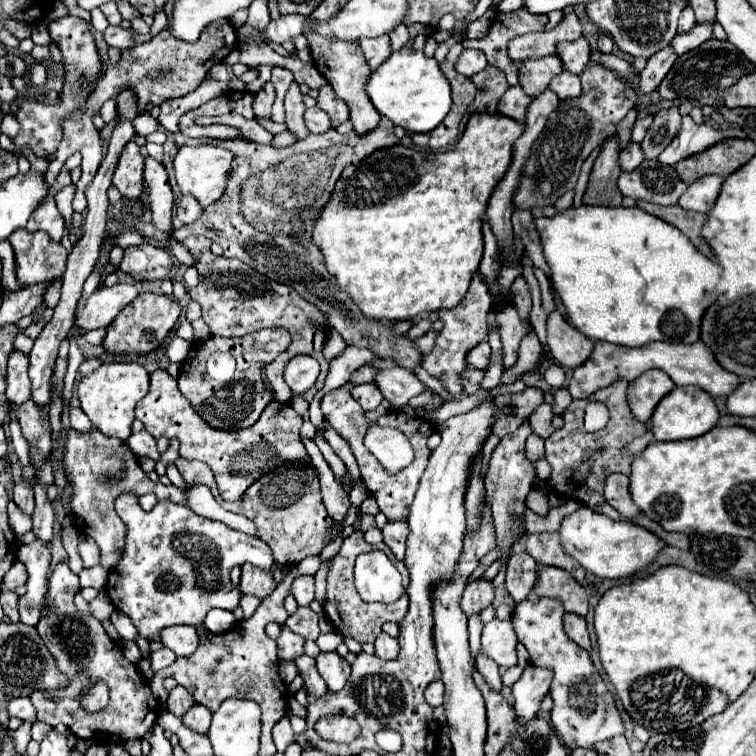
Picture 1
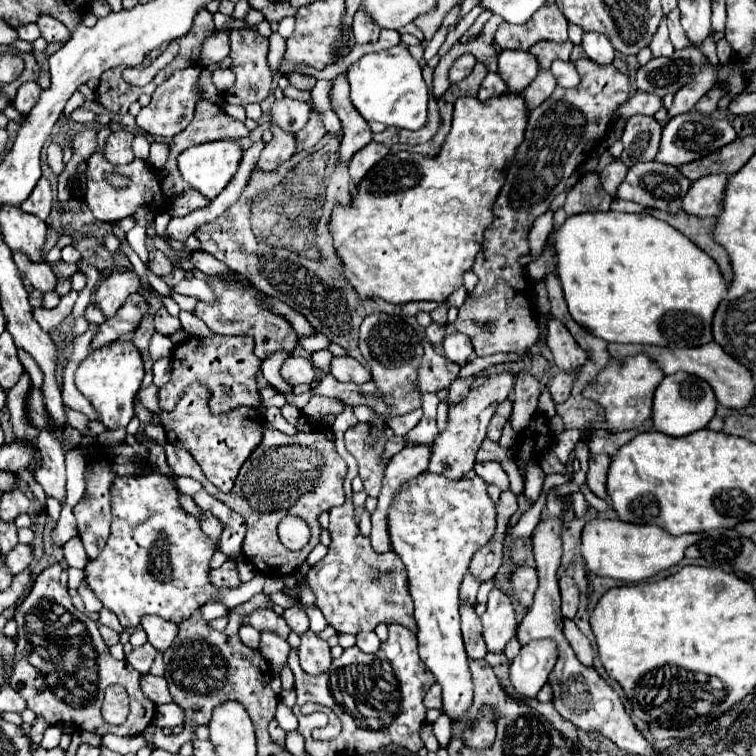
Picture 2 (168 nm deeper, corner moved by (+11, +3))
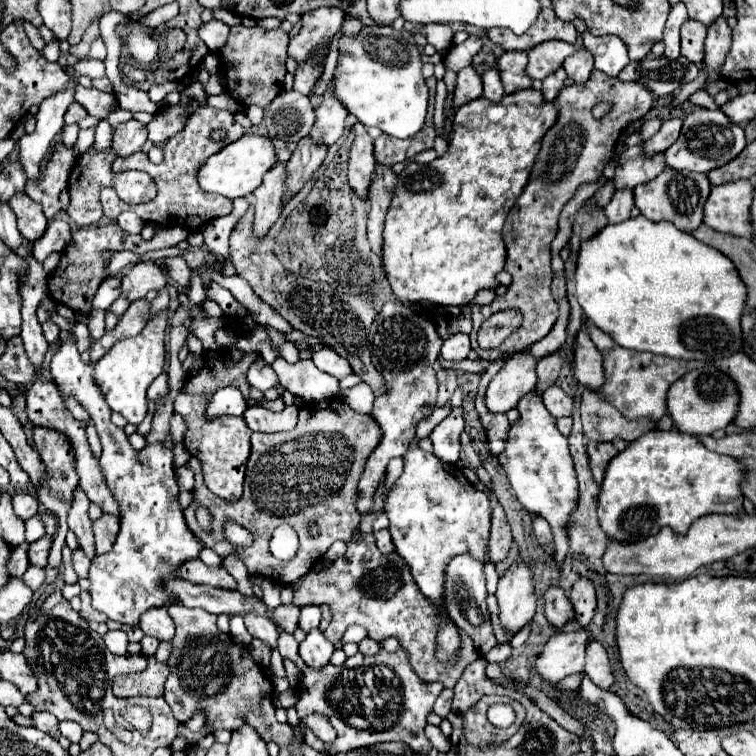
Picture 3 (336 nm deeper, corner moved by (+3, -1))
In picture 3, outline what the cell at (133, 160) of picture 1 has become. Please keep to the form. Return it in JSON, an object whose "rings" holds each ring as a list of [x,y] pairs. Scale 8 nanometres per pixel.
{"rings":[[[128,120],[128,122],[120,124],[114,130],[112,148],[116,150],[118,156],[126,158],[128,154],[138,152],[144,142],[146,142],[146,128],[144,128],[144,124],[140,124],[138,120]]]}

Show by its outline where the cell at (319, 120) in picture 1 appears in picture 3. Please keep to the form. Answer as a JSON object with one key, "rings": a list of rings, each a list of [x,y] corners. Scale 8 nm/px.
{"rings":[[[284,90],[268,106],[264,124],[270,138],[298,142],[310,134],[314,118],[314,108],[308,96],[296,94],[296,90]]]}

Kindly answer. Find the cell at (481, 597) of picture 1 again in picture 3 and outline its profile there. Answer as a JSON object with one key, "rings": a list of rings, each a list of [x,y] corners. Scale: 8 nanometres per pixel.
{"rings":[[[498,504],[492,508],[492,530],[490,530],[490,542],[488,542],[488,556],[492,562],[500,562],[506,558],[512,544],[512,532],[504,514],[504,508]]]}

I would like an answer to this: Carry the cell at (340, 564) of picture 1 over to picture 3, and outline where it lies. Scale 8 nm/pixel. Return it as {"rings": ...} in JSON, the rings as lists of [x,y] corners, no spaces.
{"rings":[[[360,534],[360,538],[348,542],[348,550],[344,556],[334,560],[322,572],[308,572],[296,584],[294,590],[294,604],[296,606],[310,606],[310,604],[326,604],[330,608],[330,626],[324,632],[330,642],[340,642],[342,634],[348,626],[360,624],[368,630],[370,638],[382,642],[394,636],[402,650],[408,654],[412,670],[424,682],[442,682],[446,688],[454,688],[454,684],[464,674],[466,666],[480,658],[472,638],[460,630],[460,654],[456,662],[442,664],[436,658],[436,634],[440,630],[440,610],[424,598],[420,588],[416,586],[408,564],[400,558],[398,552],[382,554],[376,548],[372,534]]]}

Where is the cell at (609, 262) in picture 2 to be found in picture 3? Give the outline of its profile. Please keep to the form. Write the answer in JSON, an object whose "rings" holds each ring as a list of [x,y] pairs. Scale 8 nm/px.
{"rings":[[[638,216],[638,218],[630,218],[630,220],[614,224],[614,226],[606,226],[602,232],[598,232],[598,236],[584,242],[580,248],[578,266],[576,266],[576,296],[578,296],[582,310],[590,318],[590,322],[596,324],[602,332],[610,334],[620,346],[630,348],[630,350],[646,350],[646,352],[668,356],[668,358],[702,360],[702,362],[716,362],[716,360],[722,360],[722,358],[732,356],[734,352],[742,350],[740,314],[744,314],[746,290],[744,290],[744,282],[740,282],[740,274],[738,274],[736,266],[732,266],[732,260],[724,258],[724,254],[720,254],[716,248],[702,244],[700,240],[692,238],[690,234],[678,230],[672,222],[650,222],[644,216]]]}

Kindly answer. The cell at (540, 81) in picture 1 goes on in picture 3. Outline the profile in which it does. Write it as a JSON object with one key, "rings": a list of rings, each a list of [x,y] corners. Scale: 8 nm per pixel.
{"rings":[[[504,52],[496,64],[506,94],[532,86],[532,80],[526,76],[526,52]]]}

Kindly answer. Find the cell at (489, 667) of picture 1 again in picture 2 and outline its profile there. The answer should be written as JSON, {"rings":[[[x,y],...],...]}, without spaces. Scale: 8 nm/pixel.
{"rings":[[[462,604],[460,606],[460,620],[462,620],[462,636],[464,636],[464,646],[468,658],[484,658],[486,656],[486,644],[482,640],[482,624],[480,618],[476,616],[472,606]]]}

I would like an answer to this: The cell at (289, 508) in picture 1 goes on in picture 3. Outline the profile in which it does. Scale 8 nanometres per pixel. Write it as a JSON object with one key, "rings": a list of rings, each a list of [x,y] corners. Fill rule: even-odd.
{"rings":[[[332,398],[332,400],[324,400],[324,402],[304,404],[300,408],[300,414],[298,414],[298,424],[292,432],[276,432],[276,434],[254,432],[250,444],[252,444],[252,450],[250,450],[248,470],[246,470],[246,480],[244,480],[244,496],[236,502],[222,500],[216,494],[210,494],[204,488],[200,460],[190,458],[188,466],[194,472],[196,484],[192,490],[194,498],[192,498],[190,506],[184,510],[186,526],[192,530],[192,534],[196,534],[196,538],[200,538],[200,542],[204,546],[218,552],[220,558],[224,558],[224,522],[234,522],[234,524],[244,526],[254,536],[252,546],[250,548],[228,546],[226,554],[236,554],[246,564],[250,576],[272,578],[272,582],[280,582],[280,584],[294,584],[298,578],[302,578],[304,574],[308,574],[312,570],[312,566],[326,554],[326,550],[330,548],[330,544],[334,540],[348,542],[352,538],[354,530],[358,528],[360,514],[356,512],[356,506],[354,506],[356,504],[356,486],[358,486],[360,474],[364,470],[364,458],[368,458],[368,454],[372,454],[372,448],[376,448],[380,444],[380,426],[376,426],[376,422],[372,422],[372,414],[358,414],[344,400]],[[196,506],[206,506],[212,512],[212,516],[214,516],[214,532],[212,534],[204,532],[196,524],[196,516],[194,516]],[[312,522],[318,524],[318,536],[316,538],[310,538],[310,524]],[[280,524],[290,524],[292,528],[296,528],[296,532],[300,536],[300,550],[298,550],[296,558],[292,558],[290,562],[276,560],[268,550],[270,536],[272,536],[274,528]]]}

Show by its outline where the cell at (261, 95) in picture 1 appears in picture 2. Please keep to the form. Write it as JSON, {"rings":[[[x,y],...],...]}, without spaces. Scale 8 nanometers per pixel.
{"rings":[[[230,30],[230,58],[232,66],[230,70],[236,74],[234,86],[226,92],[226,102],[236,104],[236,106],[248,106],[248,104],[260,104],[268,94],[272,86],[272,72],[266,64],[266,54],[268,54],[268,38],[256,34],[254,30]]]}

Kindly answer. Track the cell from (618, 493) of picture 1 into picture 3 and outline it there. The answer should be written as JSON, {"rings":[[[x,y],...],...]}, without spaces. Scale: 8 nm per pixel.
{"rings":[[[588,440],[586,446],[588,446],[588,458],[590,458],[592,476],[600,484],[602,478],[604,478],[604,470],[608,466],[608,462],[618,454],[618,450],[610,442],[596,442],[596,440]]]}

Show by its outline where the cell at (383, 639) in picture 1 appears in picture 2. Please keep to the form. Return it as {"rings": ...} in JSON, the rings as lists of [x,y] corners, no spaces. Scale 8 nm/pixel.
{"rings":[[[360,632],[358,636],[356,636],[356,646],[362,650],[362,652],[370,652],[370,654],[374,654],[378,648],[380,648],[380,640],[378,640],[378,636],[374,634],[374,632]]]}

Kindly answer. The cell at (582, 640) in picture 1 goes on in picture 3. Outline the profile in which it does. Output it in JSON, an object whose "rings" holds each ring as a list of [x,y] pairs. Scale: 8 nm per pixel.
{"rings":[[[592,640],[586,650],[586,670],[584,670],[598,688],[612,690],[614,674],[604,646],[598,640]]]}

